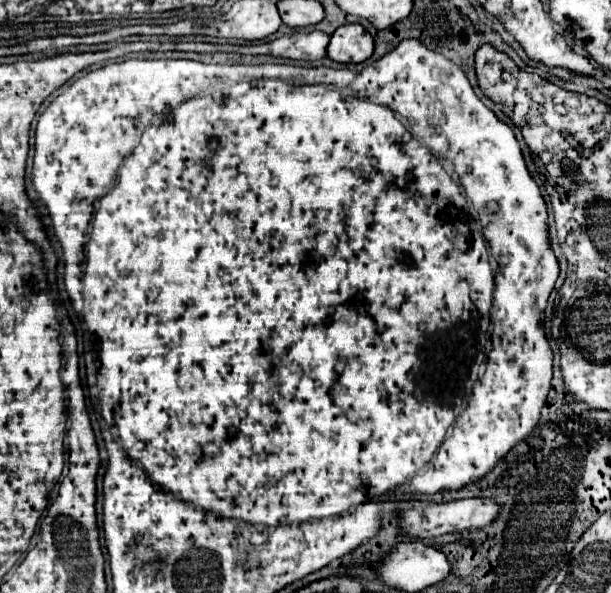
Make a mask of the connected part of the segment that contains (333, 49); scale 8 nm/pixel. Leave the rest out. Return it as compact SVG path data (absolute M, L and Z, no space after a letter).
M361 24L339 26L329 42L327 56L335 62L365 62L373 54L373 36Z

